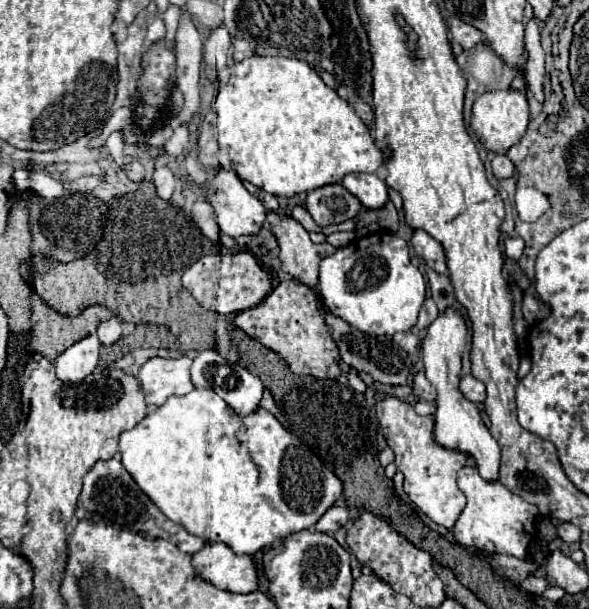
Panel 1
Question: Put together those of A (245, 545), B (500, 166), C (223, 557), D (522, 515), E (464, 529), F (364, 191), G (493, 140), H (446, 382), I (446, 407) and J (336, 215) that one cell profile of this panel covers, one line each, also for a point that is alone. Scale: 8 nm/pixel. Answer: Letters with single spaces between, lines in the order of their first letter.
A
B
C
D E
F
G
H I
J

